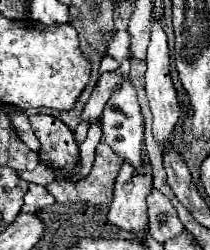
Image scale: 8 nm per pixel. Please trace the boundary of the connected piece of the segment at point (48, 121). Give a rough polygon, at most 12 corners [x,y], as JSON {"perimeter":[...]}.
{"perimeter":[[32,114],[40,160],[52,168],[74,168],[78,144],[54,116]]}

